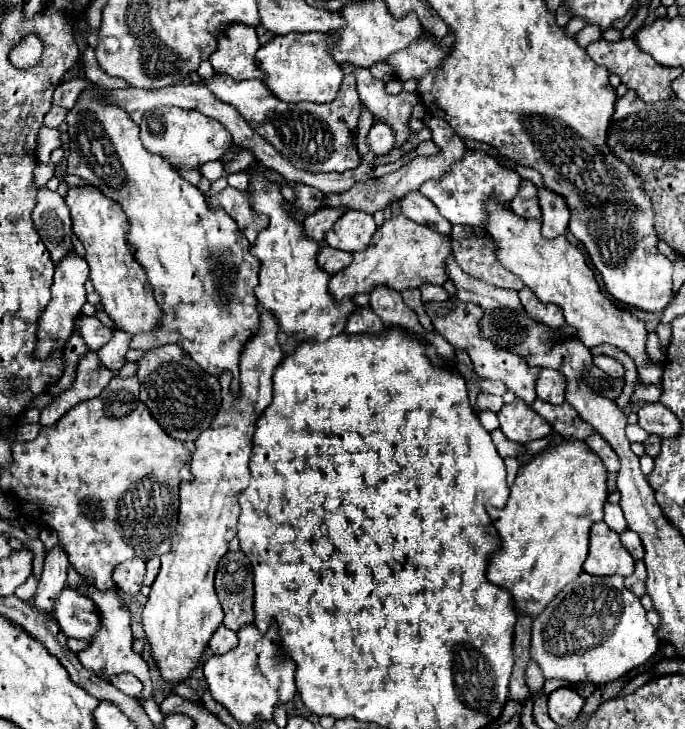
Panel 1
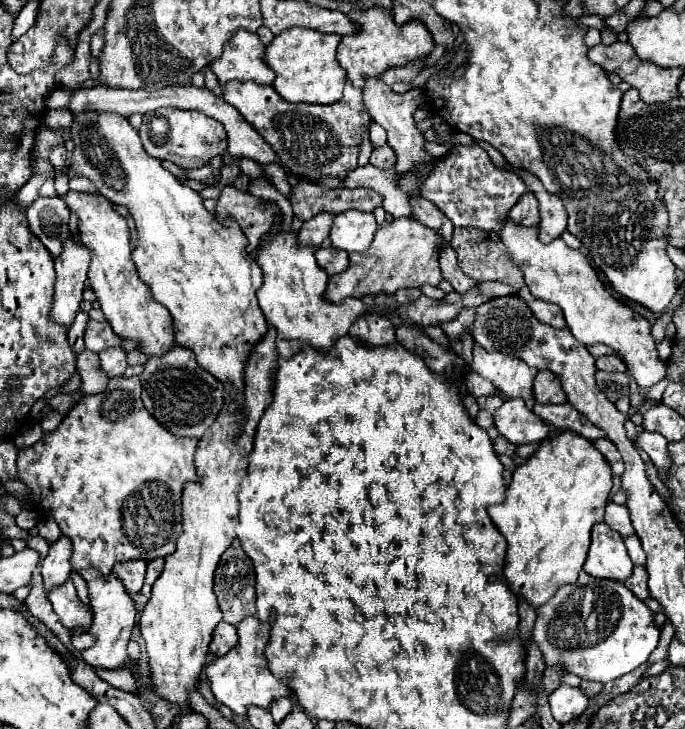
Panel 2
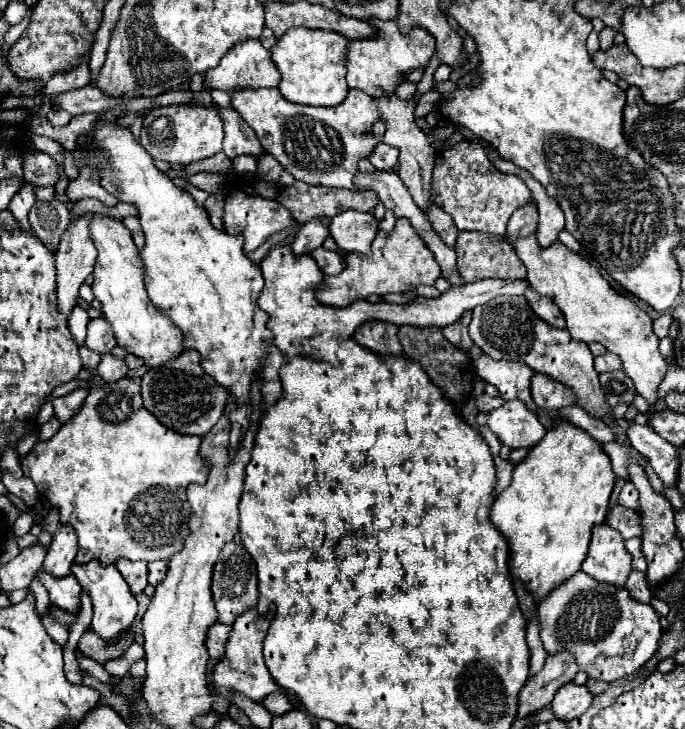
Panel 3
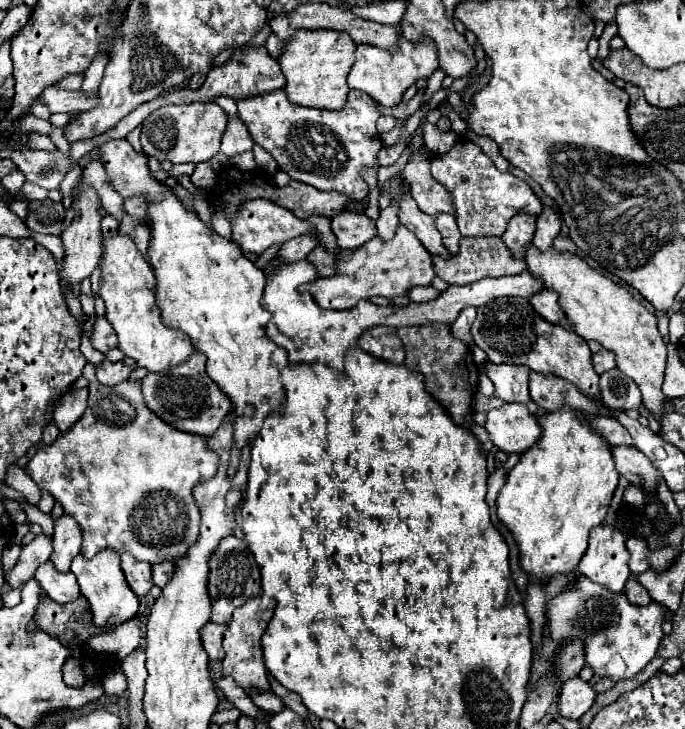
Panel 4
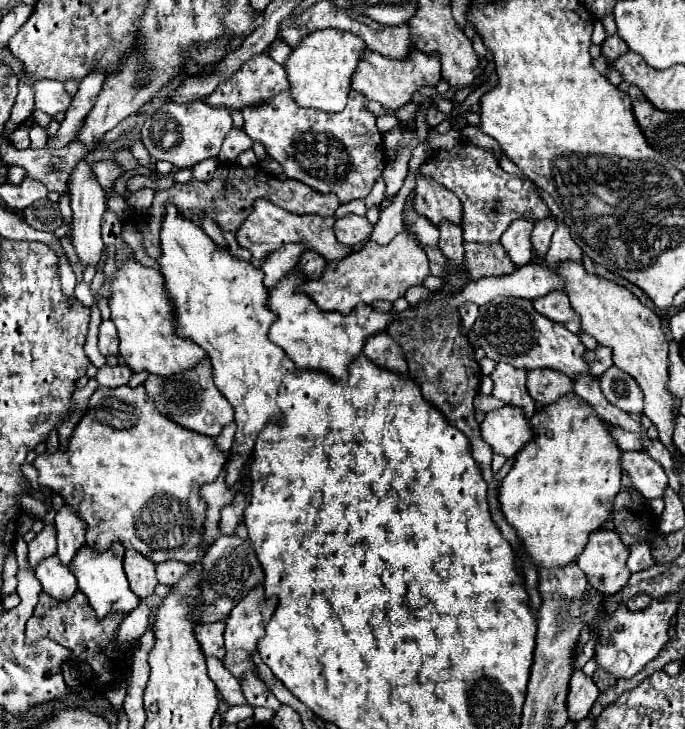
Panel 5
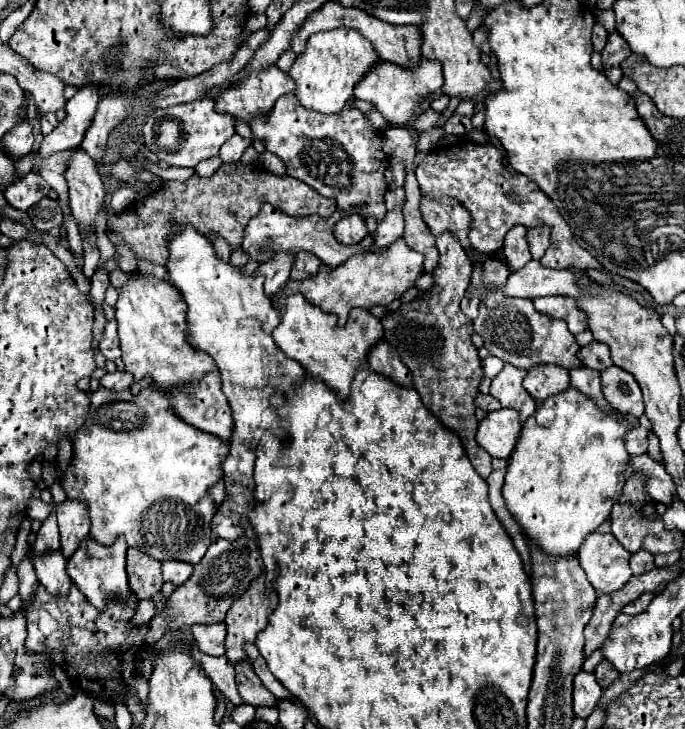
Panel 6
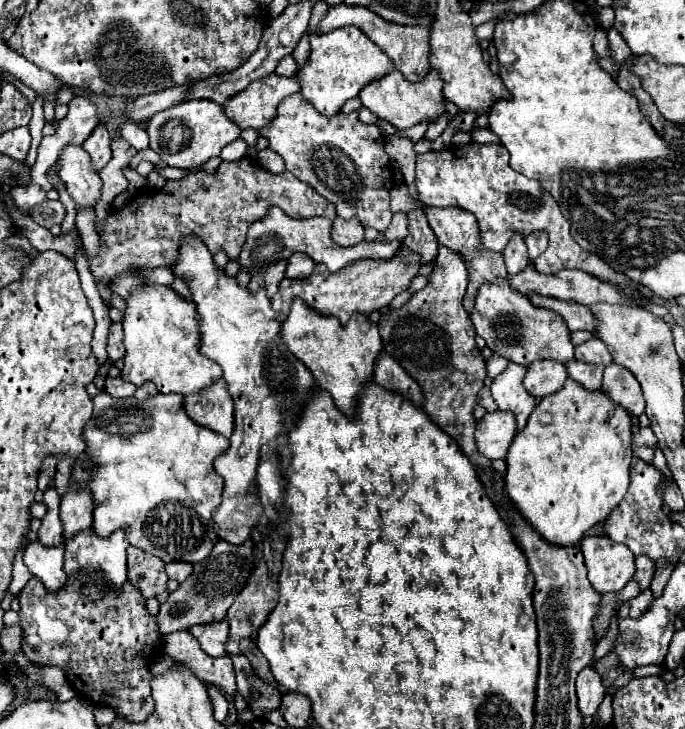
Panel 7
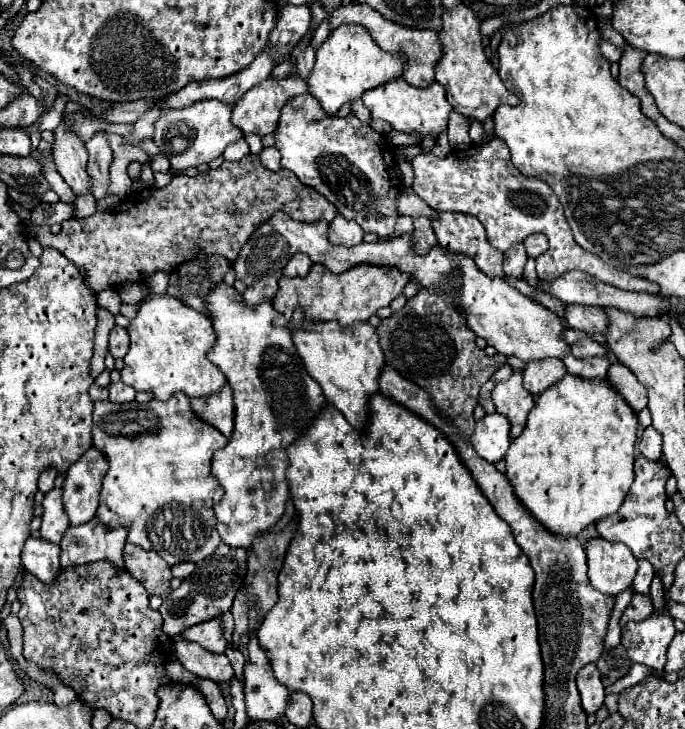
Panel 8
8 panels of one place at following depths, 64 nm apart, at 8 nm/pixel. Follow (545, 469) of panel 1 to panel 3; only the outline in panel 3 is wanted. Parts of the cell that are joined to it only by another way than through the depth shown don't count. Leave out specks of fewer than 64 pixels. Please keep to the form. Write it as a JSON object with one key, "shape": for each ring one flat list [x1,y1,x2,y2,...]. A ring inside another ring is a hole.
{"shape":[[554,420,546,436,514,466,512,482,496,496,490,520,512,546,512,576,520,578,536,600,580,570,592,526,606,520,614,482,616,474,602,444,568,420]]}

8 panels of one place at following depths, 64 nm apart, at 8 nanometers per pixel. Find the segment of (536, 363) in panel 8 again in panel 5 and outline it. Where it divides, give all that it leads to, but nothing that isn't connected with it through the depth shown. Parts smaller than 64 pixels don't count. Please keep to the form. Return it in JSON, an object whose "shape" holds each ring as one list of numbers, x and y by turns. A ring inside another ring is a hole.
{"shape":[[538,368,538,370,528,372,526,388,538,404,546,406,546,404,556,402,560,396,572,392,572,380,558,370]]}

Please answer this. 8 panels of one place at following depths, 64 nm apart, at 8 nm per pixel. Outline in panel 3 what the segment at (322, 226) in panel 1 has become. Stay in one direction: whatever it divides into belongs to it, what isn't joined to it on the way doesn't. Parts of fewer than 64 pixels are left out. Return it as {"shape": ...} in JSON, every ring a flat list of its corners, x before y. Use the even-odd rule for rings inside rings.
{"shape":[[314,218,310,222,306,222,300,232,296,234,296,238,290,242,290,250,296,256,302,254,310,254,312,250,316,250,318,246,322,246,322,242,328,238,328,218]]}

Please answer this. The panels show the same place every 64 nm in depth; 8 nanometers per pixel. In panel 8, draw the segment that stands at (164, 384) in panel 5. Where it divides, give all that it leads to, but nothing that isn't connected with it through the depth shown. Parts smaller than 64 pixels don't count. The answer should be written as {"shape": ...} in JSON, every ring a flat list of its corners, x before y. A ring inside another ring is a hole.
{"shape":[[224,386,216,396,206,396,204,400,192,400,194,412,214,428,218,428,226,438,234,430,234,400,230,386]]}

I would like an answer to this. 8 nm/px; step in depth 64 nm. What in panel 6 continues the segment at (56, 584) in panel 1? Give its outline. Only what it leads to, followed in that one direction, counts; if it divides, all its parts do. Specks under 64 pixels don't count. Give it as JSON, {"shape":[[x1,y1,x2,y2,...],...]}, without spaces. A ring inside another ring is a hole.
{"shape":[[64,500,56,506,58,526,60,526,60,548,68,558,70,552,84,540,90,532,90,518,88,508,82,500]]}

